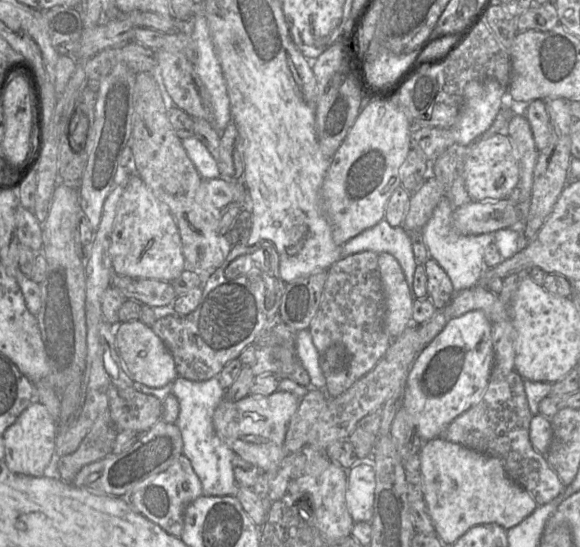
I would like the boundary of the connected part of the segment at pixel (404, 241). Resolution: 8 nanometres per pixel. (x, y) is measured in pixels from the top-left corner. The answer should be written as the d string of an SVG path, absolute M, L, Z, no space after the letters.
M383 218L378 224L351 238L341 247L342 257L363 251L391 254L400 264L410 294L415 299L413 277L418 262L414 256L410 233L403 226L393 227Z

